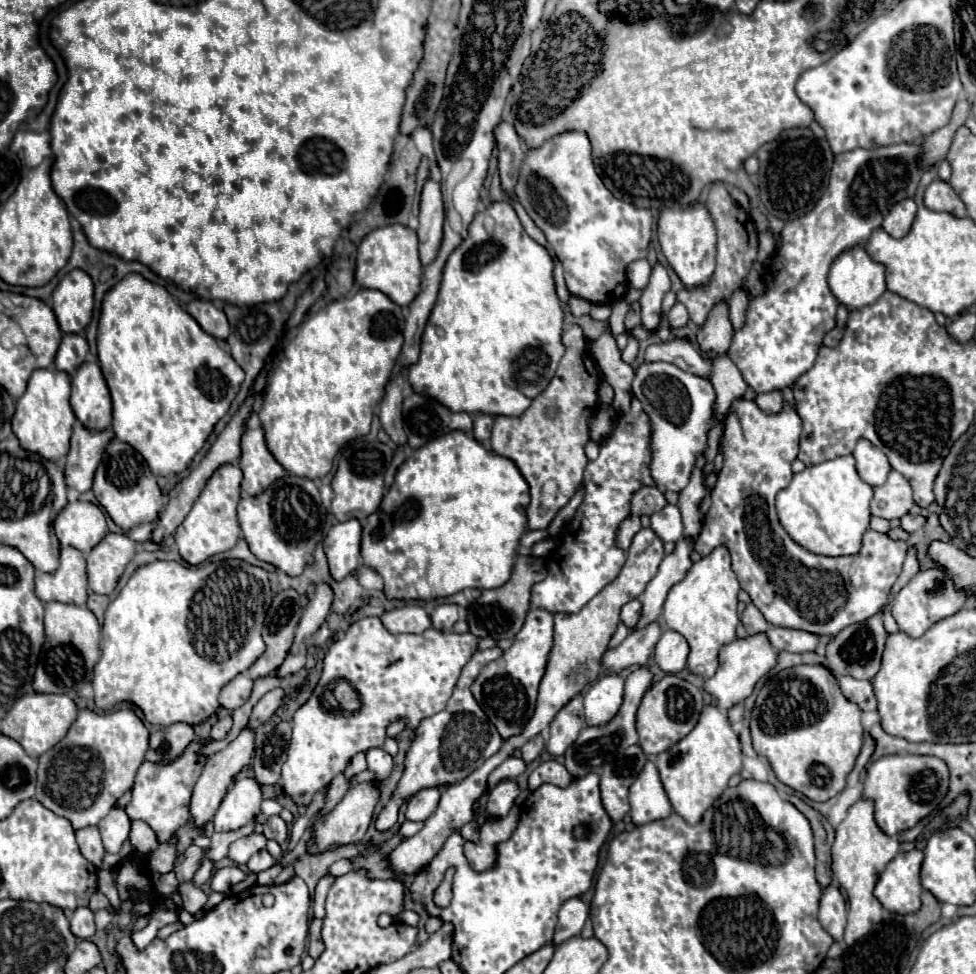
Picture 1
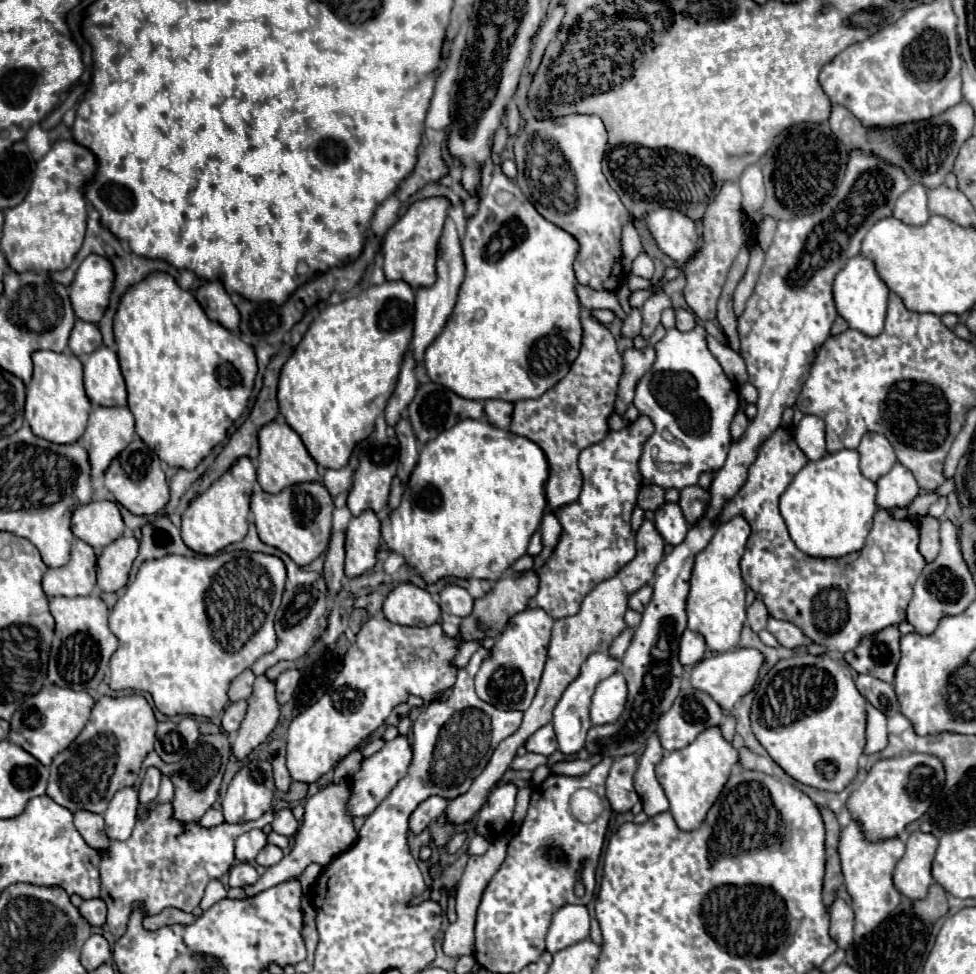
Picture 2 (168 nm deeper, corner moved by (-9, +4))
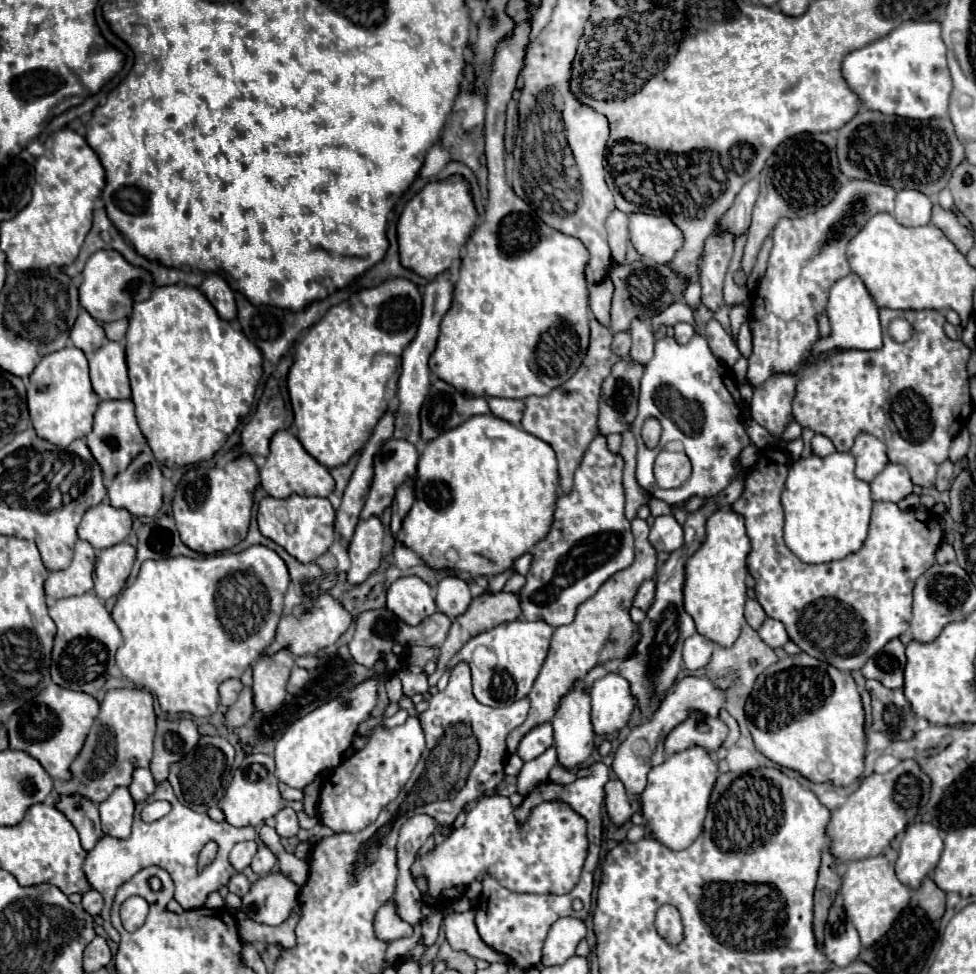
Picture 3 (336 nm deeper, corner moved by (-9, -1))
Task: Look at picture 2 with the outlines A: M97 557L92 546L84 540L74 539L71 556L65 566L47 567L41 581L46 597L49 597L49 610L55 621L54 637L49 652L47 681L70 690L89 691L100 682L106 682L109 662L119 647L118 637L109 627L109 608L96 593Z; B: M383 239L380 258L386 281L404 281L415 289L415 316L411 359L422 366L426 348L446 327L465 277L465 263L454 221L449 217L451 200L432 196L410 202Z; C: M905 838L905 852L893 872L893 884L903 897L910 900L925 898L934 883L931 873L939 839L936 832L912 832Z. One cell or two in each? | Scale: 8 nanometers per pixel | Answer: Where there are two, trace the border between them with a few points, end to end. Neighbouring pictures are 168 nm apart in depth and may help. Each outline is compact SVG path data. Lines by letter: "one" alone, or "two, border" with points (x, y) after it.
A: two, border (96, 593), (72, 596), (49, 597)
B: two, border (448, 216), (442, 226), (438, 240), (435, 280), (429, 285), (420, 286), (415, 289)
C: one

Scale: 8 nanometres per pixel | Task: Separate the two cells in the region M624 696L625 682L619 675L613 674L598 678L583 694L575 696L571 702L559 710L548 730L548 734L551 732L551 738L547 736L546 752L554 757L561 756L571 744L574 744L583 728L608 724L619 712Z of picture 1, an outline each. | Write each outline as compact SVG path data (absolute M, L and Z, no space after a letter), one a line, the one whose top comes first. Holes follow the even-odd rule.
M617 674L597 679L583 692L586 726L604 726L619 712L625 696L625 682Z
M583 694L575 696L571 702L559 710L548 730L546 752L552 756L561 756L574 744L579 732L586 727Z

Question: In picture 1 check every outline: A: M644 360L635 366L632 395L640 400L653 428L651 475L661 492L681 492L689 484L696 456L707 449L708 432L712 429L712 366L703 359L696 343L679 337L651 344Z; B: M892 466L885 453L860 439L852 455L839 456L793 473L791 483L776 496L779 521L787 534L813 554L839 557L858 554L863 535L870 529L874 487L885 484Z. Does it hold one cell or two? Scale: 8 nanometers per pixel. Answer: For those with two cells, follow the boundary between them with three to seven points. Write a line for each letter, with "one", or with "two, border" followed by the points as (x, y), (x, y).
A: two, border (645, 361), (667, 361), (674, 363), (689, 373), (705, 377), (709, 380)
B: two, border (852, 454), (856, 472), (873, 487)

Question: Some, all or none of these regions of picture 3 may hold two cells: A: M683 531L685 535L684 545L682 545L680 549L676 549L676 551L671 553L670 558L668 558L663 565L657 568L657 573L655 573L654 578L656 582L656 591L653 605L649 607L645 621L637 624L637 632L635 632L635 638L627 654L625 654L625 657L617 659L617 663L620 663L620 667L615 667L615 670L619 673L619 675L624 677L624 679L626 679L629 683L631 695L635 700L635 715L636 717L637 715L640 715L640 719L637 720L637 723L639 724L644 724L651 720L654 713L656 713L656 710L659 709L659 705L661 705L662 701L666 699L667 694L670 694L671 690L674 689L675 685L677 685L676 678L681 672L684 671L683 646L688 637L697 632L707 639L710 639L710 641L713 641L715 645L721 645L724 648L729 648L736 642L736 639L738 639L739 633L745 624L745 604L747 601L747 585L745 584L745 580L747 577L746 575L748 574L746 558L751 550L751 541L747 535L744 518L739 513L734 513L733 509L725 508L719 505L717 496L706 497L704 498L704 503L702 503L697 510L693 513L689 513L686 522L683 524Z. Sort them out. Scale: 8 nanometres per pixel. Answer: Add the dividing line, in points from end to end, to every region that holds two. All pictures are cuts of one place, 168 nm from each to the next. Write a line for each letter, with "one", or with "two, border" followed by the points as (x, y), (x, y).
A: two, border (723, 508), (716, 510), (707, 519), (705, 539), (685, 561), (683, 607), (697, 631)

